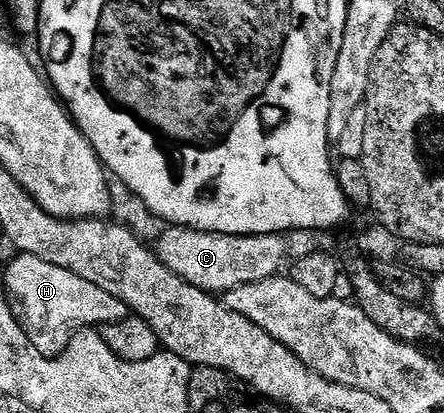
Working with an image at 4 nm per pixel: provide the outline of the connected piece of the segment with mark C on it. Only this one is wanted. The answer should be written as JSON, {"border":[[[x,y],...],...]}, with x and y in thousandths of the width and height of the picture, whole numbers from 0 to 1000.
{"border":[[[381,545],[378,557],[347,588],[351,615],[410,678],[437,688],[437,697],[462,702],[466,712],[500,717],[514,702],[536,697],[545,688],[572,688],[581,678],[624,671],[633,661],[631,642],[649,615],[642,579],[628,567],[475,567],[453,557],[423,557],[417,547]]]}

